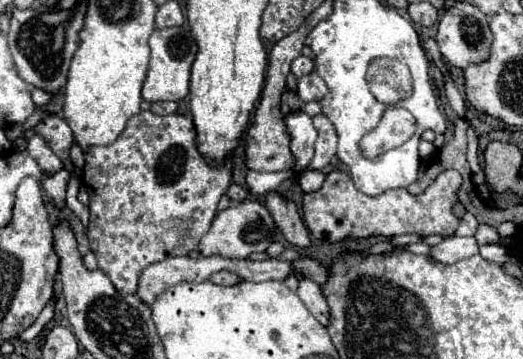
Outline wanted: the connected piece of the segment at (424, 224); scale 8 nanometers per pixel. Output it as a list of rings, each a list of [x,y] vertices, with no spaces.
[[[332,170],[320,190],[304,194],[304,222],[314,238],[338,242],[344,238],[368,238],[368,236],[398,236],[398,234],[420,234],[420,236],[452,236],[458,228],[458,218],[452,206],[458,202],[458,188],[462,176],[456,170],[442,172],[426,192],[412,196],[404,188],[386,190],[380,196],[368,196],[356,190],[352,178],[344,170]]]

